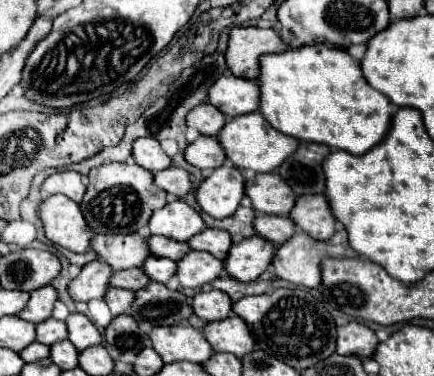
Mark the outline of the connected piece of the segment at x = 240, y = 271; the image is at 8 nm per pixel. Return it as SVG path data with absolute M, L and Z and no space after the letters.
M260 235L236 241L224 261L226 275L238 281L254 281L260 273L268 269L274 259L274 243L262 239Z

